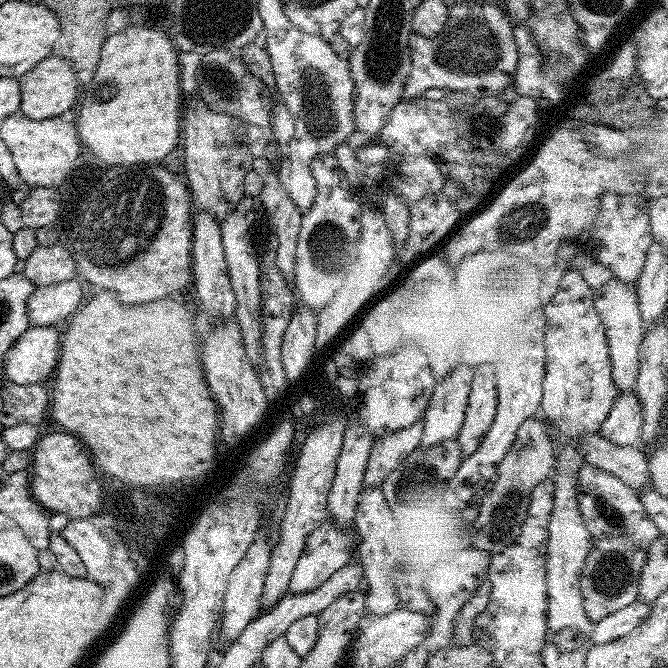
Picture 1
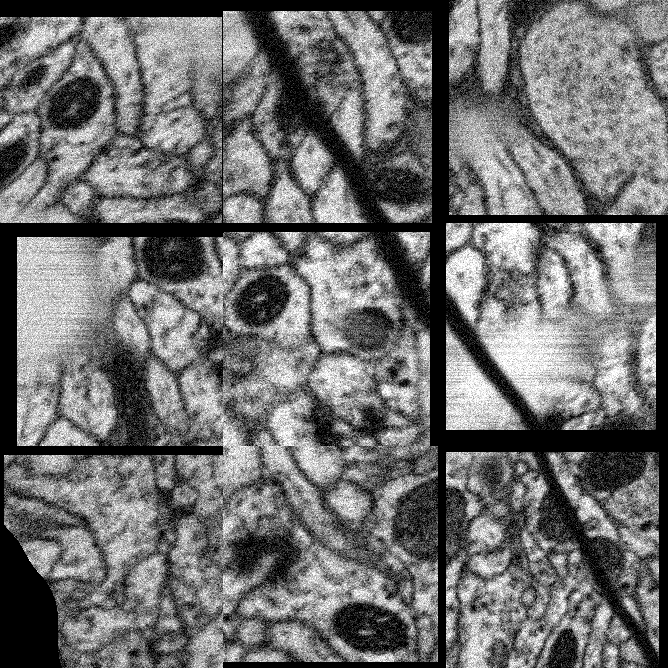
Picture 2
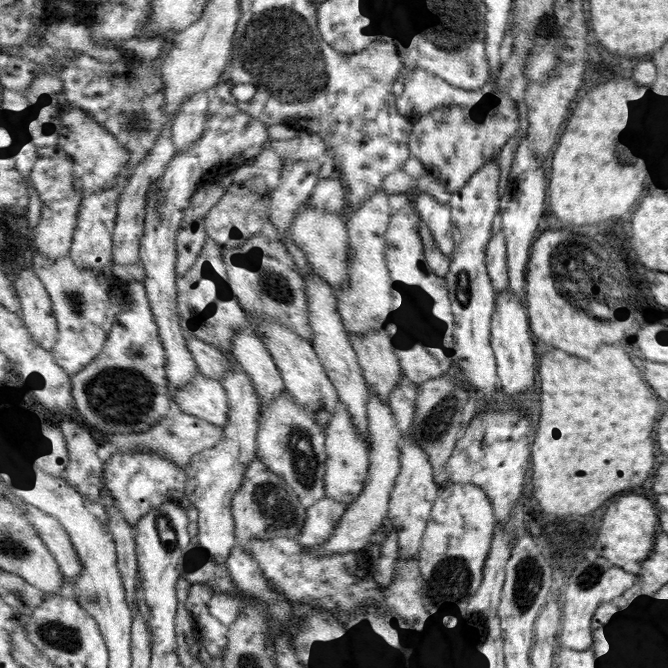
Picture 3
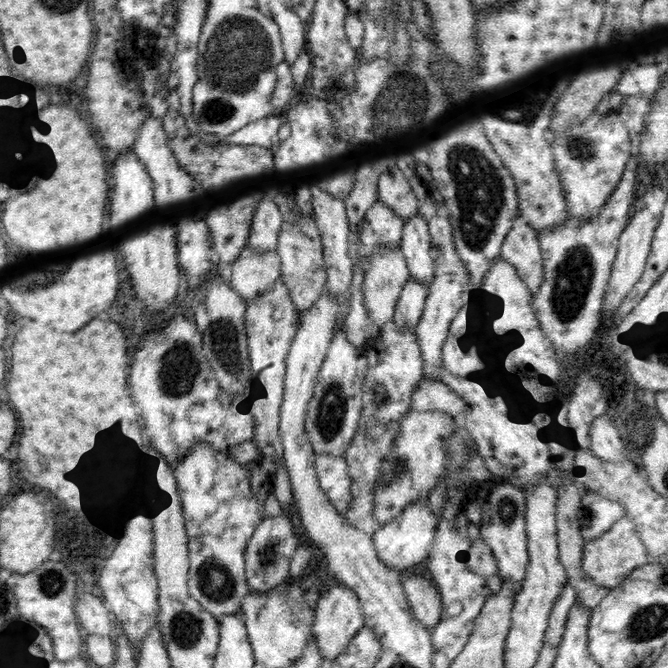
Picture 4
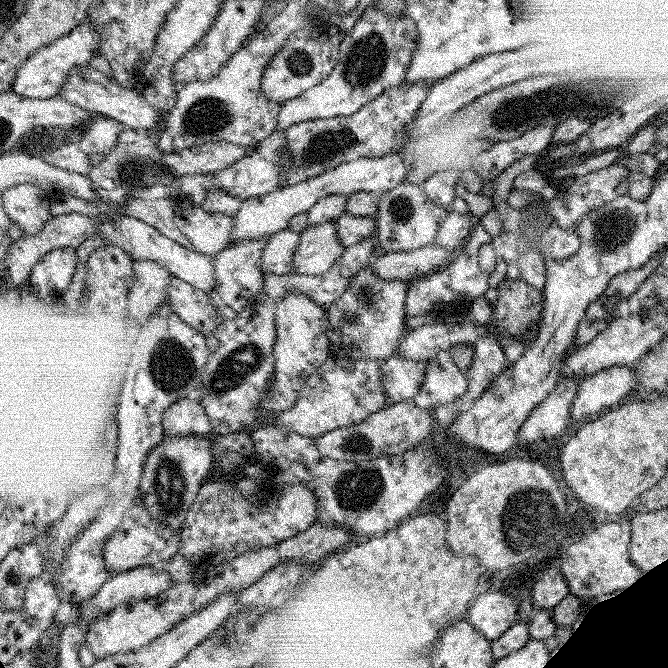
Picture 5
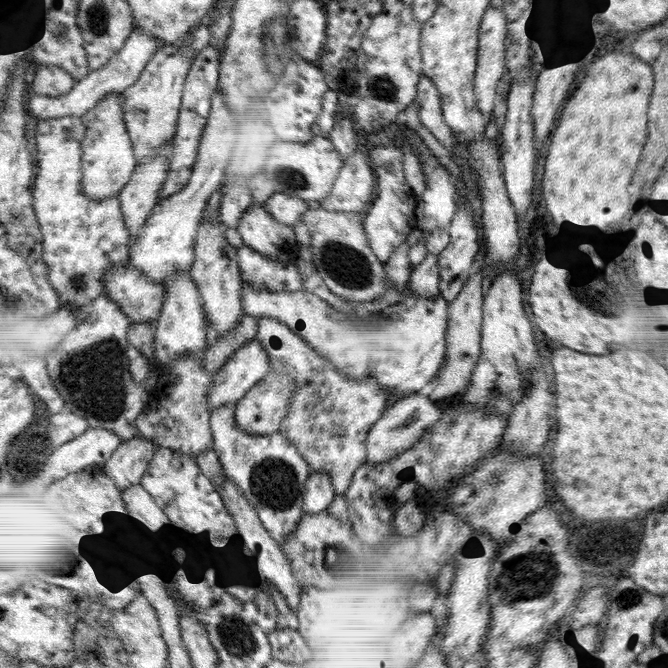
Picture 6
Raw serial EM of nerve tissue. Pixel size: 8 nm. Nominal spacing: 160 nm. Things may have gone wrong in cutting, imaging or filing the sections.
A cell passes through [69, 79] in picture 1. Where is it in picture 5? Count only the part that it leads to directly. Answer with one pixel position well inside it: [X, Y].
[653, 545]

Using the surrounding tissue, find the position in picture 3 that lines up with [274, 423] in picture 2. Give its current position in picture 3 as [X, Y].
[172, 195]

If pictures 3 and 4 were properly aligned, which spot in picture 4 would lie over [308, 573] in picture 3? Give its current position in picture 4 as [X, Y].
[344, 577]

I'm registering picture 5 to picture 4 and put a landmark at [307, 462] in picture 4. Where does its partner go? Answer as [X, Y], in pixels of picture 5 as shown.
[201, 429]

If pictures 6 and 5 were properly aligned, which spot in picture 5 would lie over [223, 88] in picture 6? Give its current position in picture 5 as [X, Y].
[443, 101]

